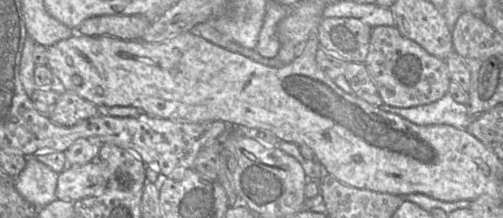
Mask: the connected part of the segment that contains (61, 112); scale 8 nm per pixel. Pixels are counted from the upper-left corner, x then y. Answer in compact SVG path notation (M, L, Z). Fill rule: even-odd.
M74 92L60 94L48 118L63 127L72 127L78 122L98 114L98 107Z

